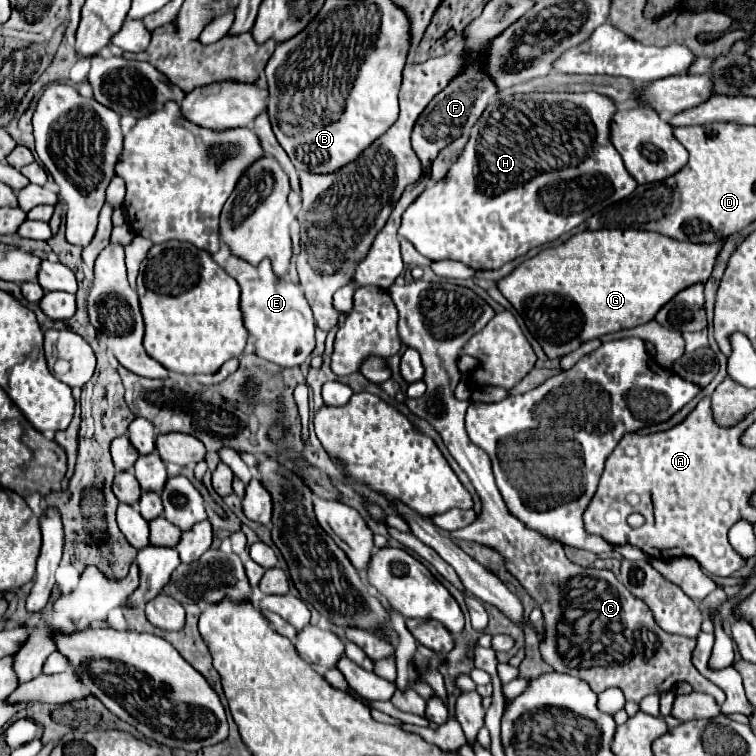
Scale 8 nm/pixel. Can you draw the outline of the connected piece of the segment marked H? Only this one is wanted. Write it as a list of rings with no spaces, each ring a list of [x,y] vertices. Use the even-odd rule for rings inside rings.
[[[536,92],[536,94],[514,94],[514,96],[494,98],[490,102],[490,106],[482,112],[478,122],[472,126],[470,140],[468,140],[464,152],[460,154],[460,158],[454,162],[454,166],[446,174],[446,178],[442,178],[436,184],[426,186],[426,190],[406,208],[398,234],[402,238],[406,238],[408,242],[412,242],[414,248],[430,260],[456,260],[456,262],[470,266],[472,270],[496,270],[502,264],[506,264],[518,256],[524,256],[530,248],[542,246],[550,240],[556,240],[564,232],[570,232],[572,228],[582,224],[588,216],[592,216],[592,214],[604,210],[606,206],[626,198],[636,188],[636,180],[628,174],[628,170],[622,164],[620,154],[616,152],[616,148],[612,146],[612,142],[608,138],[608,124],[610,124],[610,118],[614,112],[616,112],[614,102],[608,96],[602,96],[596,92],[584,92],[584,94],[538,94]],[[552,162],[578,162],[578,164],[568,164],[568,166],[562,166],[558,170],[552,170]]]

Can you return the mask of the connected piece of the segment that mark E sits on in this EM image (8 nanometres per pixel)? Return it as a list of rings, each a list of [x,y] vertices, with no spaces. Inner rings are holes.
[[[230,256],[226,272],[236,278],[242,288],[240,308],[246,330],[256,338],[256,354],[282,368],[302,366],[314,350],[314,318],[300,288],[290,280],[276,278],[268,260],[262,260],[254,268],[248,262]]]

